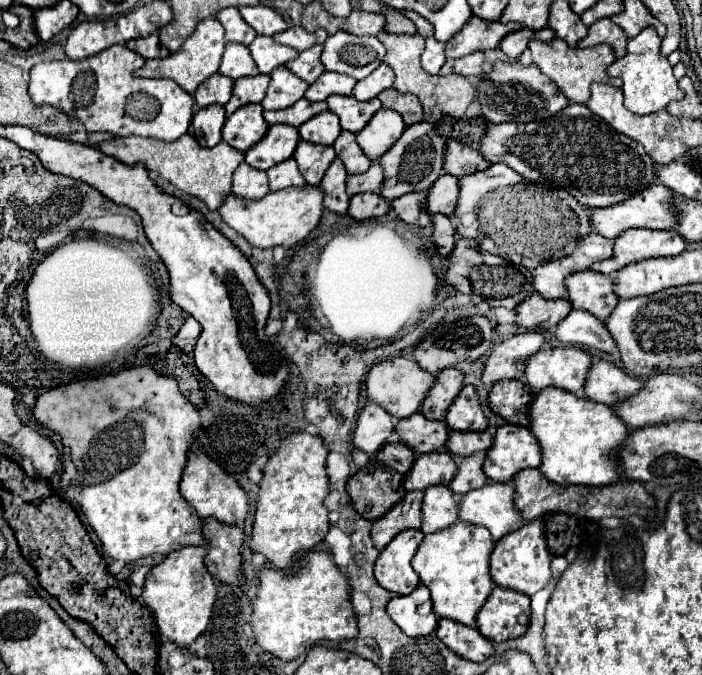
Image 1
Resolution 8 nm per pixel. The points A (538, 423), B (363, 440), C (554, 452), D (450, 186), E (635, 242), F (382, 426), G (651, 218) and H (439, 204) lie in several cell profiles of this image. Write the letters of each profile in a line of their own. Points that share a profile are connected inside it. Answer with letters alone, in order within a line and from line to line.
A C
B F
D H
E
G

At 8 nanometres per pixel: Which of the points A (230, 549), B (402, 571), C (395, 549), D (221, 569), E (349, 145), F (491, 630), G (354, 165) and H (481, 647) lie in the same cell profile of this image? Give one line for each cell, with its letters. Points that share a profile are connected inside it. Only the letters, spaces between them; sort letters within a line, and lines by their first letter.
A D
B C
E G
F
H

